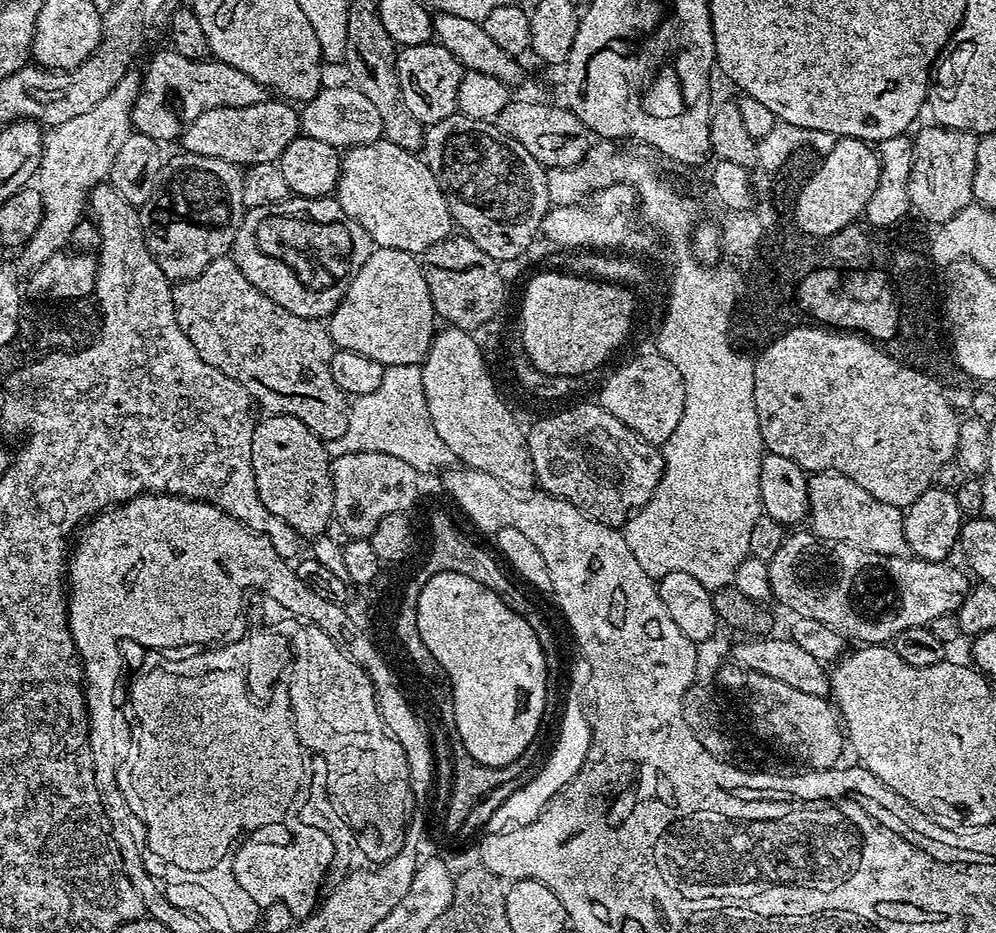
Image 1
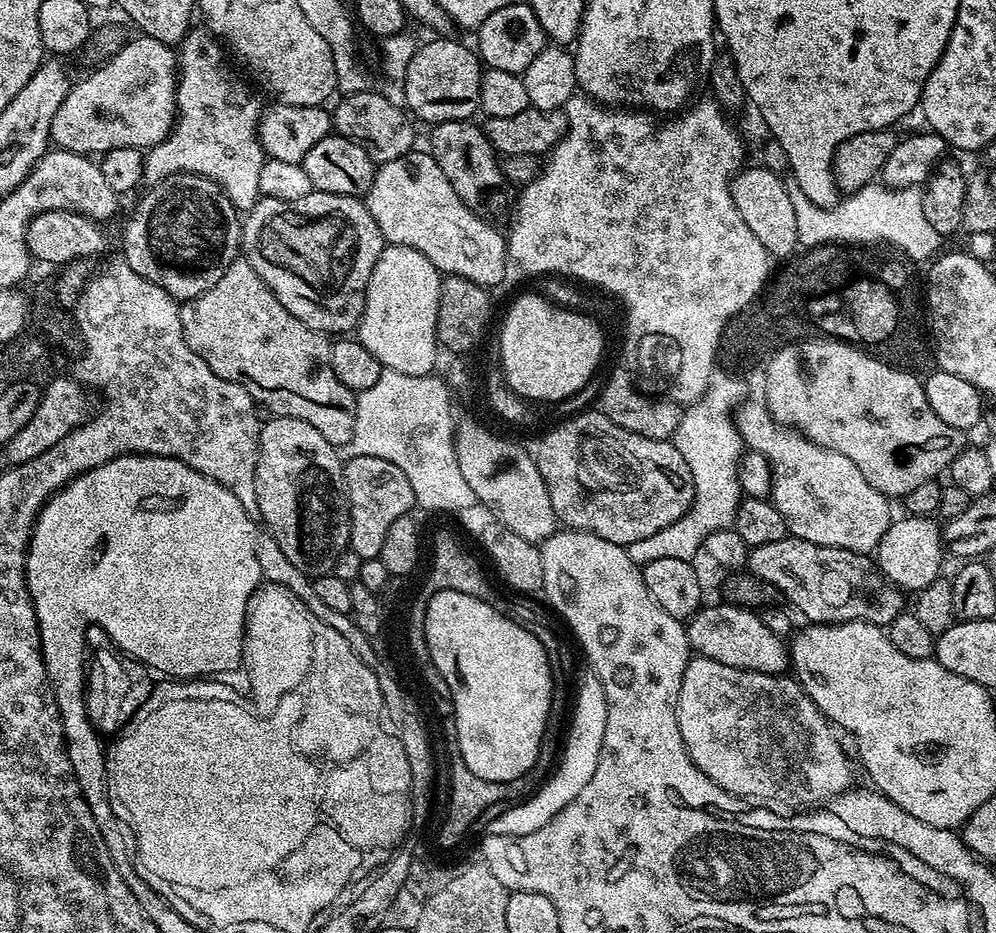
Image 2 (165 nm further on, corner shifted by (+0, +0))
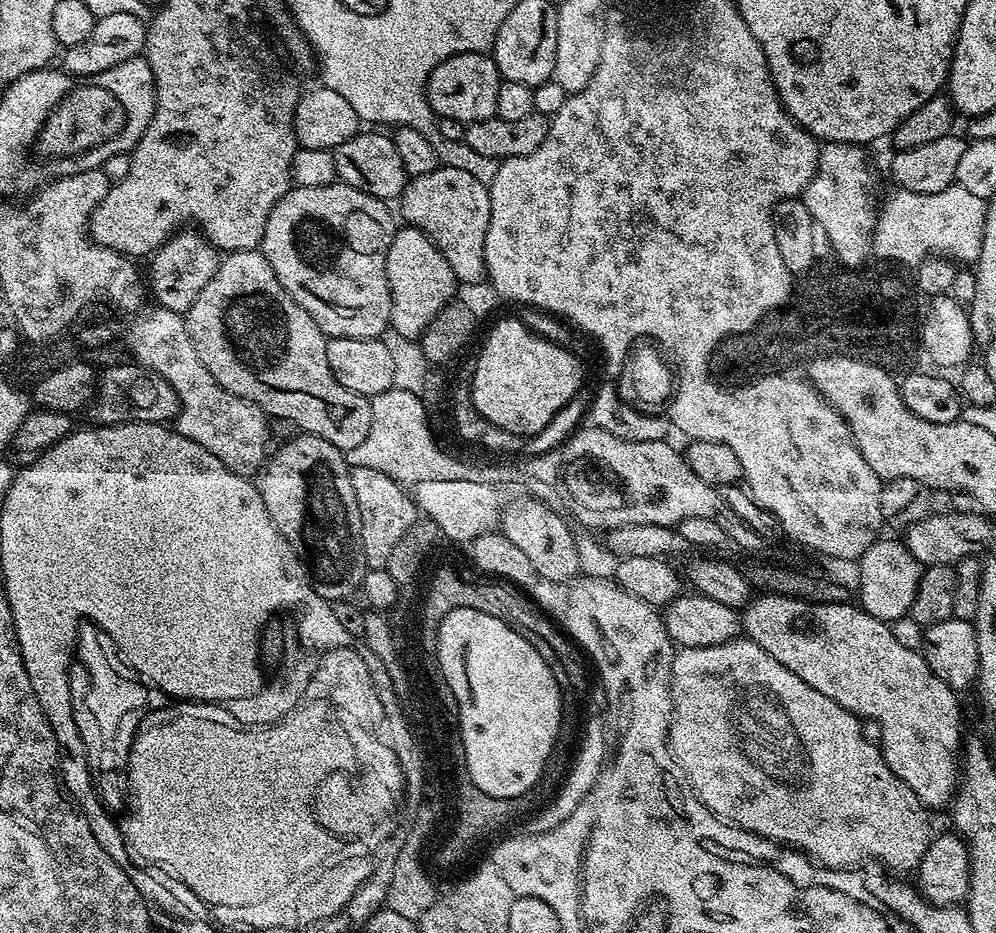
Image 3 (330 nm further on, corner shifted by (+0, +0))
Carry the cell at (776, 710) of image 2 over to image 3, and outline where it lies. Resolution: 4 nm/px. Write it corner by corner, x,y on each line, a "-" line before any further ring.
737,638
718,646
702,646
701,648
680,648
672,658
672,720
668,723
668,749
676,760
676,765
684,773
684,779
690,785
701,804
721,820
736,824
742,830
752,832
776,844
795,848
811,858
815,863
833,870
852,870
855,864
863,860
876,859
878,863
893,868
896,872
908,872
920,867
920,860
927,852
928,844
934,837
934,830
928,825
929,809
924,807
914,790
902,782
890,770
884,760
884,753
875,743
864,737
865,725
861,717
847,712
838,702
826,698
826,694
818,694
814,686
806,686
798,674
786,670
782,662
778,662
762,646
758,646
750,638

